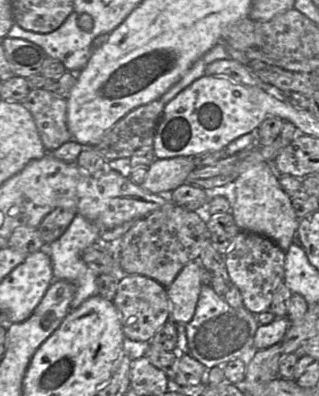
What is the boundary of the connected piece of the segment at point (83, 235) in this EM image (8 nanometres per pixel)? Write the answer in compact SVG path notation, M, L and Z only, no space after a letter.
M78 213L66 231L58 239L49 244L44 244L41 248L41 251L46 252L51 258L54 280L66 280L75 286L70 310L76 309L89 297L98 295L95 273L82 259L82 253L88 246L100 239L102 231L97 224Z

